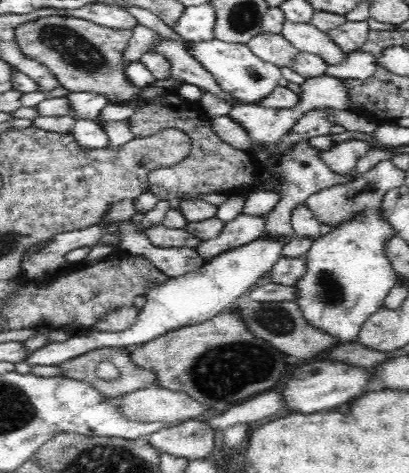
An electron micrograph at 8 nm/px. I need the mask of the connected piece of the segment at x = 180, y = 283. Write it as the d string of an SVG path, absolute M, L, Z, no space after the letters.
M262 236L251 243L243 244L235 249L229 249L217 257L205 261L195 271L179 277L171 277L165 283L154 285L144 296L145 305L139 310L137 321L125 331L89 331L85 335L73 336L65 342L59 342L55 337L52 342L32 351L23 359L32 365L57 365L75 357L85 355L93 349L103 347L125 347L131 349L165 335L183 326L195 325L216 315L223 309L233 307L244 293L264 277L279 258L281 249L286 244L282 239Z

